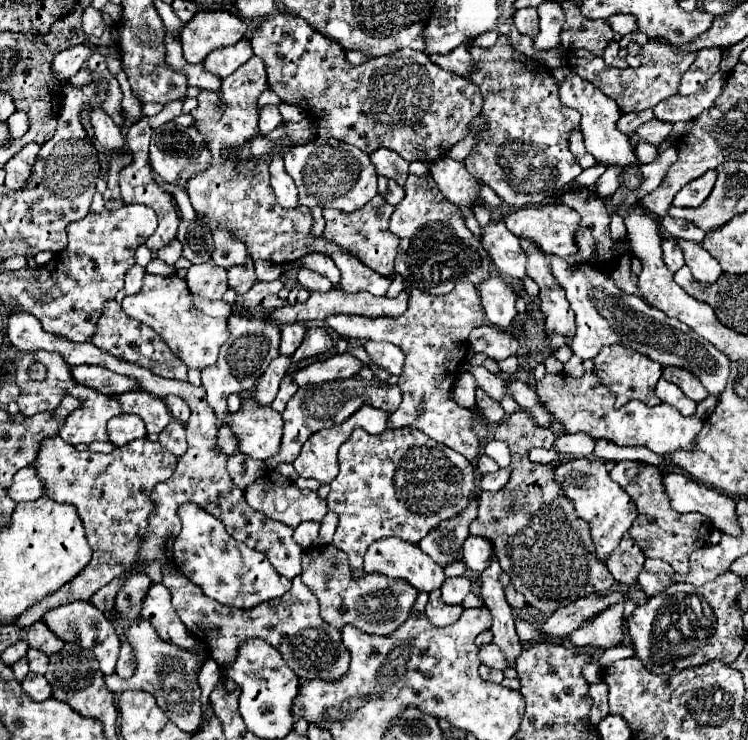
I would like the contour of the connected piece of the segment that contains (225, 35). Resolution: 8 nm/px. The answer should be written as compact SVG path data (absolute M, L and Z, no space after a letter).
M226 10L198 12L188 24L184 24L180 34L184 58L190 64L204 62L212 50L240 42L244 32L246 24Z

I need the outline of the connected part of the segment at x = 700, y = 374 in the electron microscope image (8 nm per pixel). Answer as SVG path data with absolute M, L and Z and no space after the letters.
M546 254L550 262L550 270L558 284L564 288L570 306L576 312L576 336L570 342L570 348L582 360L596 358L598 350L606 344L622 344L640 354L646 354L650 360L662 366L678 366L690 370L702 386L712 396L720 396L722 388L726 388L730 374L730 360L718 348L710 346L704 338L698 338L686 324L676 318L668 318L662 310L650 306L640 296L626 294L614 286L608 272L602 272L594 266L574 266L564 258Z

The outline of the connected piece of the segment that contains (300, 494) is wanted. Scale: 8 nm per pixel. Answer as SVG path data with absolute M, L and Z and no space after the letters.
M266 472L262 478L258 478L252 486L246 488L246 502L256 510L262 512L268 518L274 518L290 528L296 528L300 522L322 522L326 516L326 500L320 500L316 492L312 490L298 490L294 482L280 476L278 472Z

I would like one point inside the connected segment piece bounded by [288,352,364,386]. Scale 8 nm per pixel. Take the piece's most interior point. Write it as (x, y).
(340, 366)

